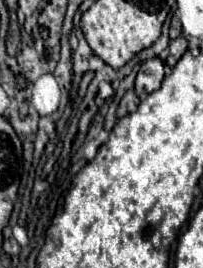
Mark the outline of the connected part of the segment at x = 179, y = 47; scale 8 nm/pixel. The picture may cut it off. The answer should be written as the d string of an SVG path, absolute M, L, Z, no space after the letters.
M183 36L171 40L171 42L169 42L169 56L165 58L165 64L167 64L167 66L175 66L177 60L183 56L185 50L187 50L187 40L185 40Z

